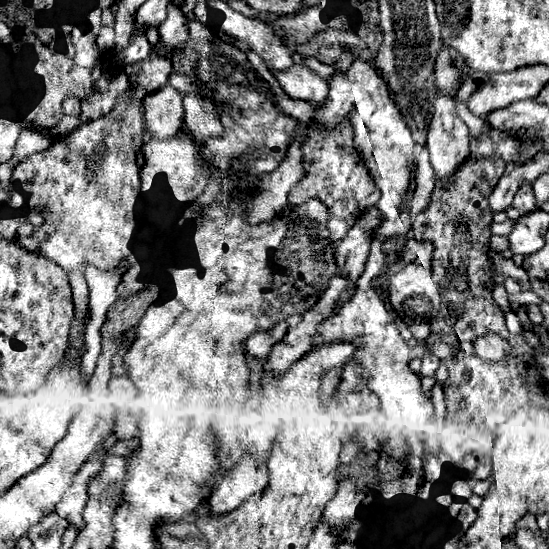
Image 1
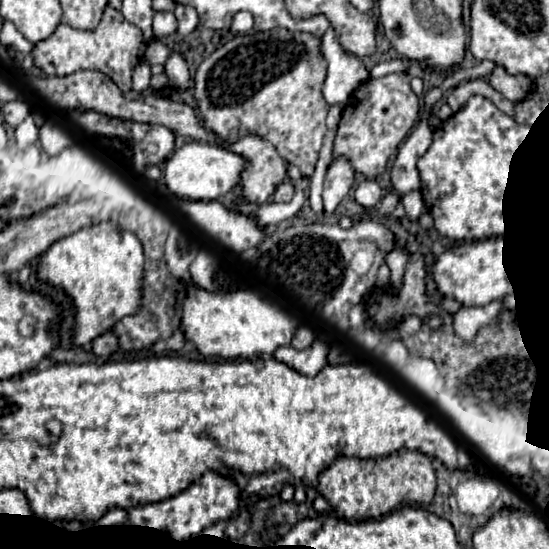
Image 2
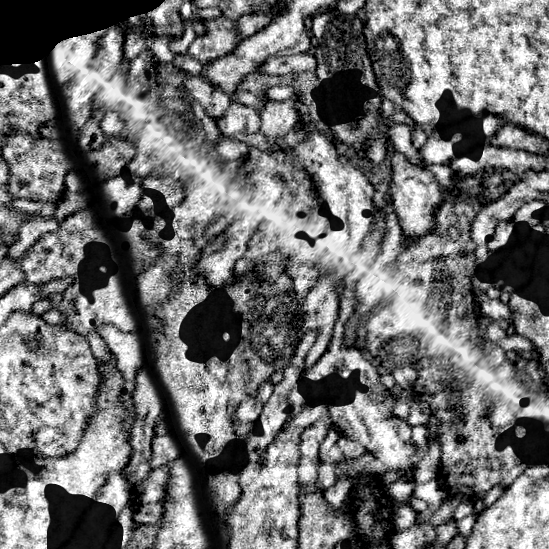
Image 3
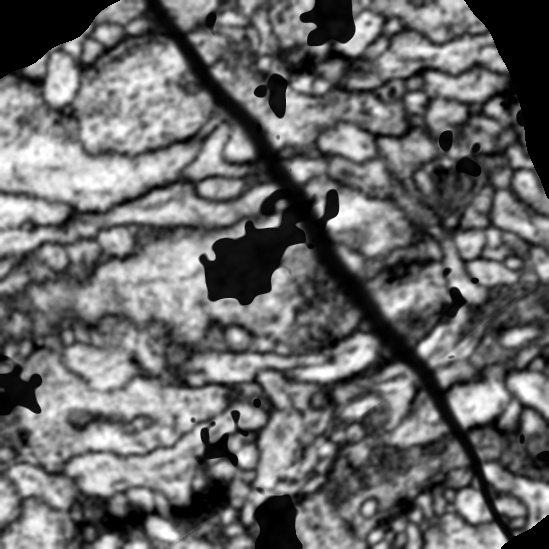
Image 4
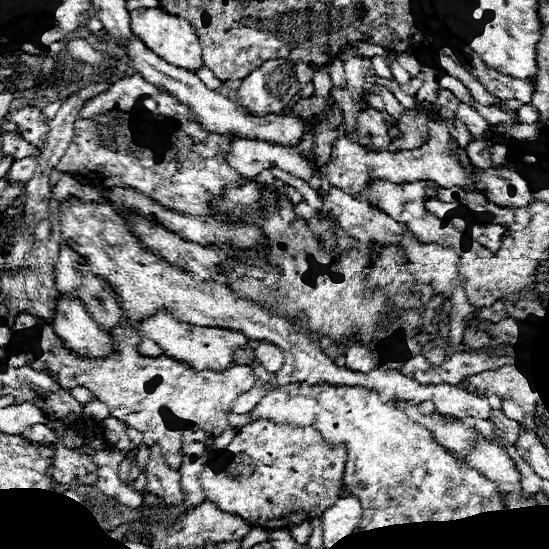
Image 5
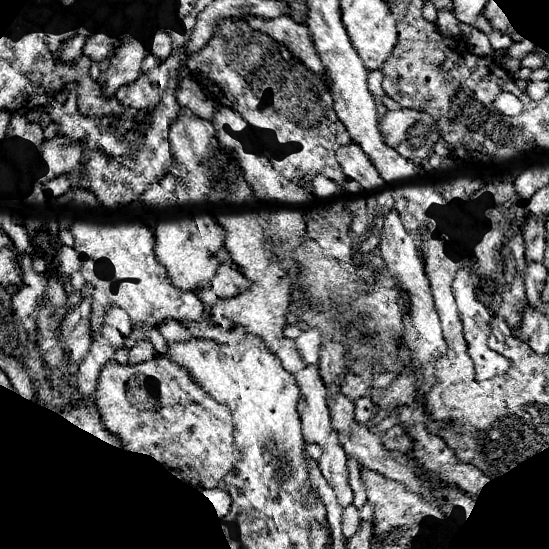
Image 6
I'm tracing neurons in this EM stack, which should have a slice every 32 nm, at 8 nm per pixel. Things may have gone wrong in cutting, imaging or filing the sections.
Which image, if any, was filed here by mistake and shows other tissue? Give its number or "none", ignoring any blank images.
2

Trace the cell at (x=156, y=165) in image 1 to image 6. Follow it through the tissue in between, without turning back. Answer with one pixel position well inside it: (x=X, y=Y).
(x=189, y=255)

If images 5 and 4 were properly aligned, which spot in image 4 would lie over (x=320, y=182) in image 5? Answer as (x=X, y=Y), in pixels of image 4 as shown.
(x=265, y=375)

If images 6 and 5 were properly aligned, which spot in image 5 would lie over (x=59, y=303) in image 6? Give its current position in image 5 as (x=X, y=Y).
(x=134, y=462)

